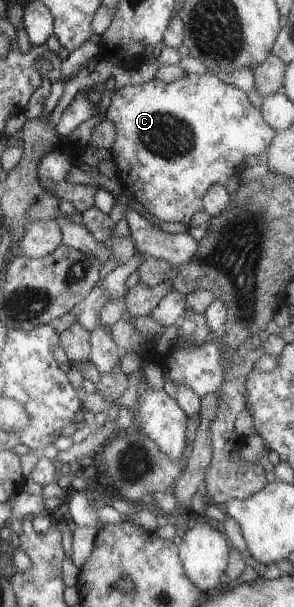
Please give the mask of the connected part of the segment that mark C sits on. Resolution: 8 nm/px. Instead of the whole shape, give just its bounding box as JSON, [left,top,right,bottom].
[103,72,276,223]

